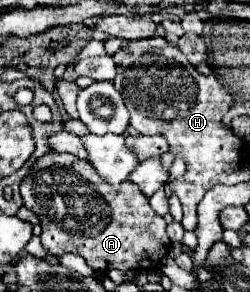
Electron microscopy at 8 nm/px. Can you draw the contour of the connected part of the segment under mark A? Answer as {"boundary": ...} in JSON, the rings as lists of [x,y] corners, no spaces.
{"boundary":[[[48,152],[44,158],[38,158],[26,178],[20,184],[20,194],[24,200],[24,206],[30,208],[42,226],[42,246],[54,254],[80,254],[86,264],[96,270],[104,272],[110,268],[116,270],[148,270],[156,268],[160,260],[168,254],[170,240],[166,236],[166,222],[162,216],[154,214],[154,210],[148,204],[148,198],[134,186],[132,182],[122,182],[118,188],[110,186],[106,180],[102,180],[94,168],[86,160],[78,160],[76,156],[70,154],[60,154],[60,152]]]}

